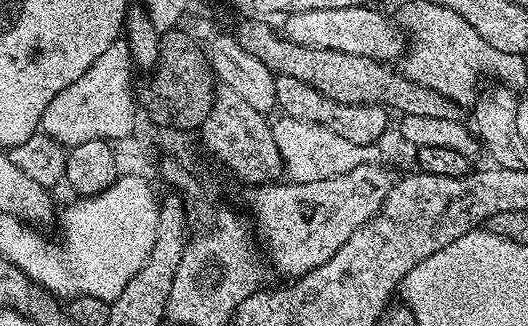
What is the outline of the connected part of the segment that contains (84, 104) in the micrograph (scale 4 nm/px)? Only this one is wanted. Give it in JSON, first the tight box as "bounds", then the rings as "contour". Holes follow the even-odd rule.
{"bounds":[40,42,139,148],"contour":[[[113,42],[111,48],[107,48],[107,52],[103,52],[103,56],[99,56],[99,60],[95,60],[95,64],[91,64],[79,80],[75,80],[75,84],[67,84],[67,88],[63,88],[63,92],[47,104],[41,117],[40,133],[53,138],[64,148],[87,144],[87,140],[93,140],[93,110],[139,110],[138,103],[133,99],[133,74],[135,67],[127,42]],[[93,90],[101,90],[105,98],[101,98],[101,94],[93,98]]]}

